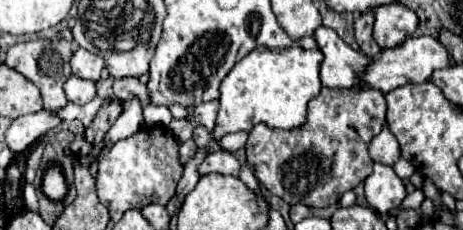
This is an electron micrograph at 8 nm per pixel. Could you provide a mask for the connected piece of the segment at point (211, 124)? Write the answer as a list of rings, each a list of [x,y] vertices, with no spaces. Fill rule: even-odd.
[[[211,100],[205,104],[195,106],[193,110],[193,122],[195,124],[203,124],[209,132],[215,128],[215,118],[217,118],[217,110],[219,110],[219,100]]]

